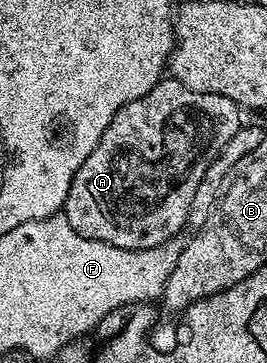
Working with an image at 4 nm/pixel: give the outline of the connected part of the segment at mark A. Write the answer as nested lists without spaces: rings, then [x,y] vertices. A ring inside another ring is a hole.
[[[173,78],[159,80],[156,86],[152,86],[152,90],[148,90],[148,94],[144,94],[144,98],[136,98],[136,102],[128,102],[128,106],[120,109],[116,118],[112,118],[108,130],[104,130],[96,150],[92,150],[92,154],[88,154],[88,158],[84,158],[84,166],[80,166],[80,170],[76,170],[76,178],[72,178],[72,186],[68,190],[64,209],[65,218],[72,226],[72,230],[76,230],[76,234],[84,234],[84,238],[92,238],[96,242],[108,242],[112,246],[124,250],[148,250],[152,246],[160,246],[164,242],[175,239],[179,235],[178,231],[182,227],[184,229],[187,227],[192,198],[200,186],[200,178],[204,178],[204,174],[208,174],[208,166],[212,166],[212,162],[220,154],[220,150],[224,150],[224,146],[228,146],[232,134],[236,134],[236,130],[243,127],[244,119],[242,120],[241,115],[243,116],[243,113],[238,104],[232,102],[232,98],[224,98],[220,94],[200,94],[196,90],[188,90],[188,86],[184,86]]]

